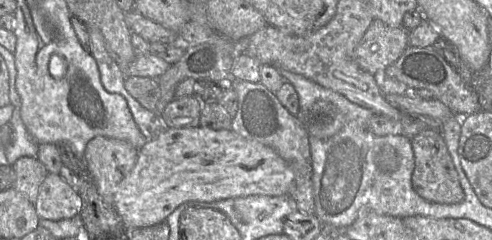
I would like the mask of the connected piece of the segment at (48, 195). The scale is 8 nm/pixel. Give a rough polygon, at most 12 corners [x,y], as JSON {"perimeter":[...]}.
{"perimeter":[[48,173],[34,203],[39,219],[79,216],[81,198]]}

